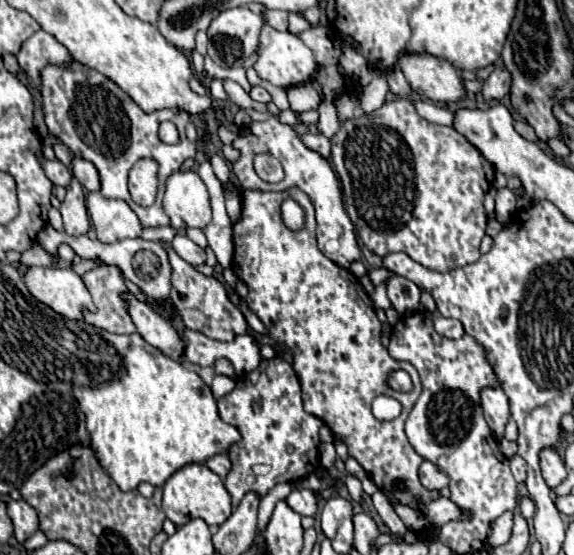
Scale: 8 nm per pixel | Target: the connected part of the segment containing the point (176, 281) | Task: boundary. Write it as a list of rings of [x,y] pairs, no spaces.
[[[165,244],[167,252],[169,252],[169,260],[173,266],[173,276],[171,276],[171,296],[169,302],[175,306],[175,310],[181,314],[183,324],[191,330],[199,330],[205,336],[213,338],[213,340],[231,340],[231,336],[239,336],[239,334],[247,334],[249,324],[243,316],[243,312],[229,300],[225,286],[217,280],[217,278],[209,278],[199,274],[191,264],[187,264],[185,260],[181,260],[169,244]]]

